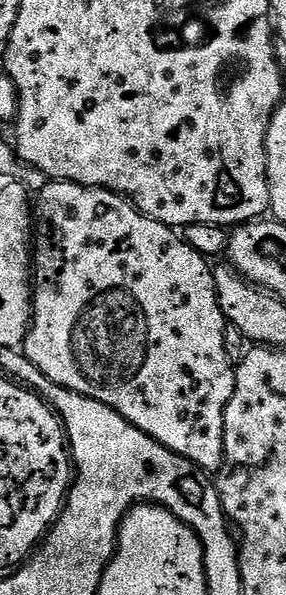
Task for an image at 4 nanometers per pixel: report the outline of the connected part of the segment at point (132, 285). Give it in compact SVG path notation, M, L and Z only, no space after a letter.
M57 180L47 181L43 190L37 191L36 205L32 210L33 217L36 219L36 233L32 238L32 321L30 324L30 333L27 334L24 343L24 353L26 359L44 376L48 376L56 384L60 384L66 390L75 390L78 394L83 394L86 398L95 398L97 402L103 402L105 406L111 406L115 412L124 416L134 426L140 428L144 433L155 438L160 444L164 444L169 450L172 450L184 456L189 462L194 463L200 470L207 472L217 472L222 466L222 459L226 456L226 409L234 395L234 371L235 363L228 360L226 351L226 327L228 325L226 317L222 315L222 309L218 303L218 293L214 283L214 271L211 263L200 252L196 252L186 243L185 237L175 227L165 226L156 220L152 220L148 215L142 214L135 208L123 195L115 194L112 190L103 190L97 186L81 186L75 182L59 182Z

